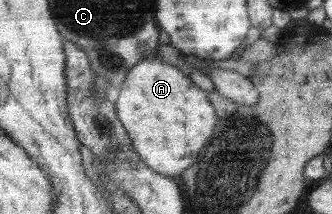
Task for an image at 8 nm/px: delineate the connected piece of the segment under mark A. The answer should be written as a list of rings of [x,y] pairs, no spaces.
[[[147,58],[130,71],[116,102],[140,158],[148,168],[174,179],[196,163],[198,153],[206,147],[220,120],[209,93],[198,87],[191,76],[188,78],[158,58]]]

